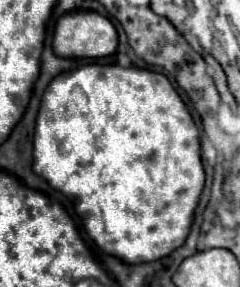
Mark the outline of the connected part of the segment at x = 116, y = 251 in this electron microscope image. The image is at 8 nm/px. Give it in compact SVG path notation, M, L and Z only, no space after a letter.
M83 65L75 71L65 71L57 75L49 87L45 89L45 95L41 99L41 109L35 123L35 137L33 137L33 171L41 175L55 191L61 191L65 197L69 197L75 205L77 215L81 217L87 235L97 243L97 247L103 253L109 253L113 257L119 257L123 263L137 265L147 261L157 261L161 257L167 257L171 251L183 245L191 221L193 211L199 203L203 185L205 185L205 169L201 163L201 149L199 143L199 131L195 127L195 121L191 113L187 111L185 103L181 101L175 87L169 83L169 79L161 73L149 71L149 69L137 69L137 67L119 67L119 65Z

